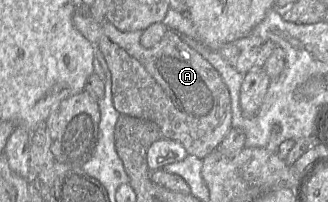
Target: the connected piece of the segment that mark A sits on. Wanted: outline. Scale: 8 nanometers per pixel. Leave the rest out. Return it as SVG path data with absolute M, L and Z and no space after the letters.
M108 21L101 25L101 36L97 46L111 72L114 108L121 115L154 122L160 128L163 139L179 142L188 155L203 160L221 144L232 128L229 90L218 71L189 47L177 32L168 29L161 41L151 48L141 45L142 33L142 30L120 31Z

